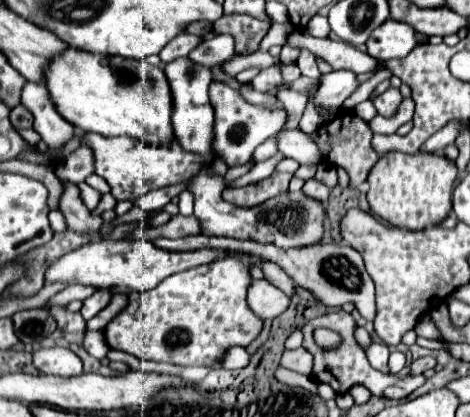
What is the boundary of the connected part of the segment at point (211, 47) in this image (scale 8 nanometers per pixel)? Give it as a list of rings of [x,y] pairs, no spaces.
[[[216,35],[216,37],[200,43],[200,47],[196,47],[188,57],[194,63],[212,67],[216,63],[224,63],[224,59],[230,59],[232,53],[234,53],[232,35]]]

